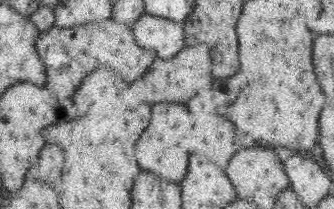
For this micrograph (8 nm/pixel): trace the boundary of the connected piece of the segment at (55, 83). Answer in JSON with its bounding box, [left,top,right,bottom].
[34,18,157,97]

